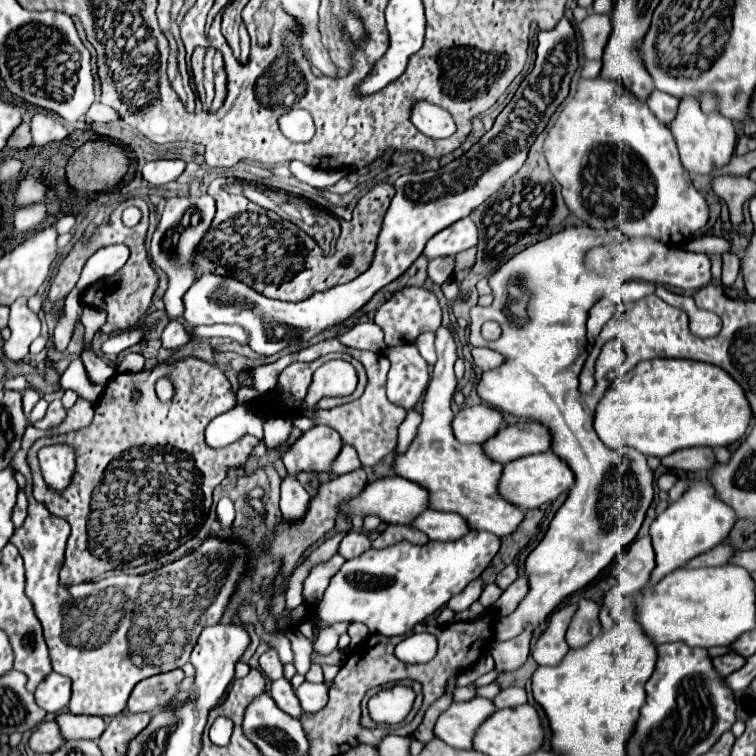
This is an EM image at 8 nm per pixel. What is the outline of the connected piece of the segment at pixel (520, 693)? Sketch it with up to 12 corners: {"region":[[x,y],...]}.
{"region":[[502,688],[492,700],[496,708],[514,708],[526,702],[524,688]]}

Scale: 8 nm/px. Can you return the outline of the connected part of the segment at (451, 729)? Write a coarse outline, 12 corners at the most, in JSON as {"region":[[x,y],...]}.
{"region":[[488,698],[452,702],[434,736],[472,748],[476,728],[494,712]]}

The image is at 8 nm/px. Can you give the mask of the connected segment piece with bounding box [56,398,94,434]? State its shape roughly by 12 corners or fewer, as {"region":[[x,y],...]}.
{"region":[[78,398],[56,434],[90,426],[94,404]]}

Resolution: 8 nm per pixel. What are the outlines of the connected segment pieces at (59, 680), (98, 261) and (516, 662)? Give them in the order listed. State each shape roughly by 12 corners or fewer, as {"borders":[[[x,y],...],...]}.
{"borders":[[[50,672],[34,692],[50,714],[66,710],[70,680]],[[110,245],[94,252],[80,276],[78,290],[114,276],[129,251]],[[532,626],[508,642],[494,642],[498,670],[516,670],[530,654]]]}

